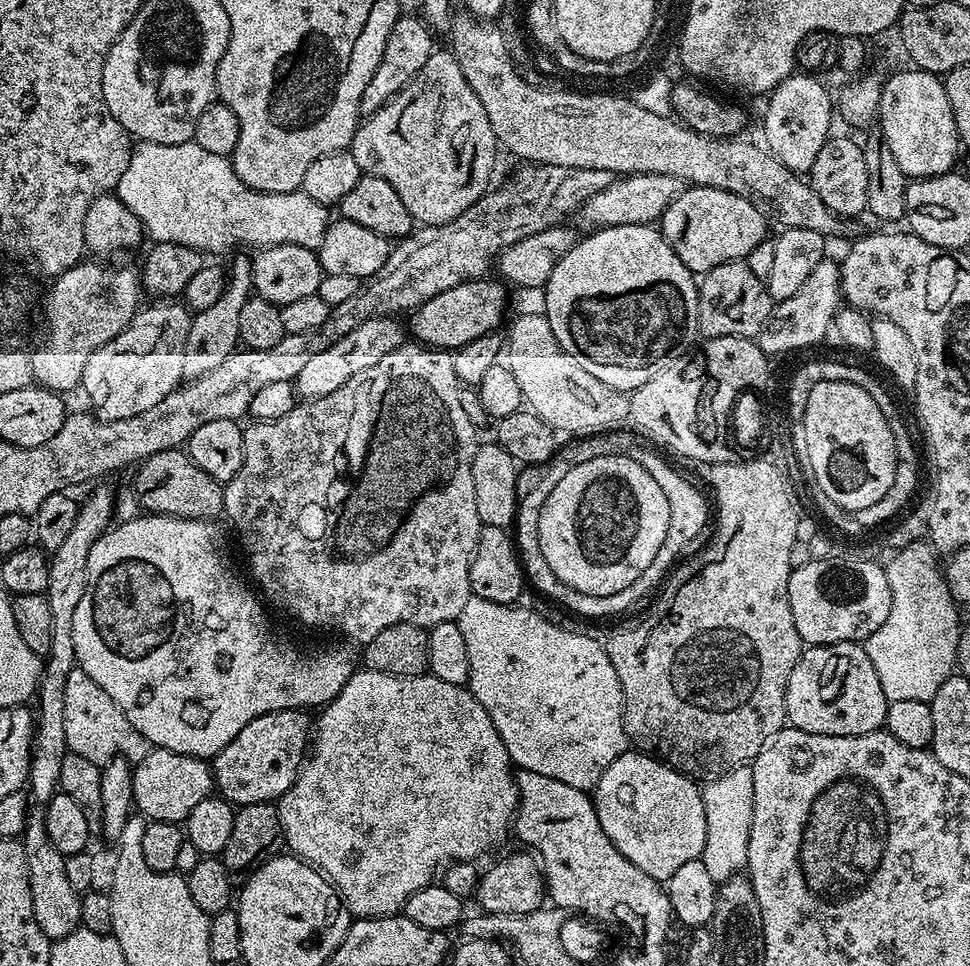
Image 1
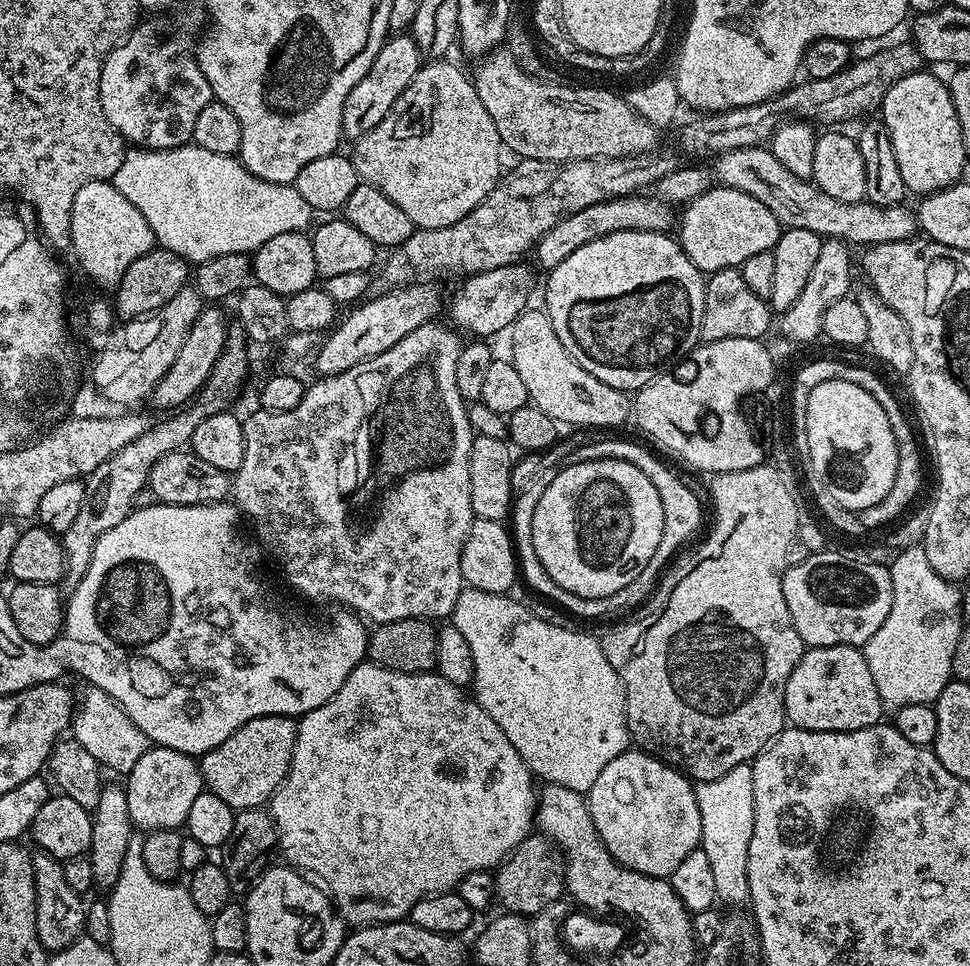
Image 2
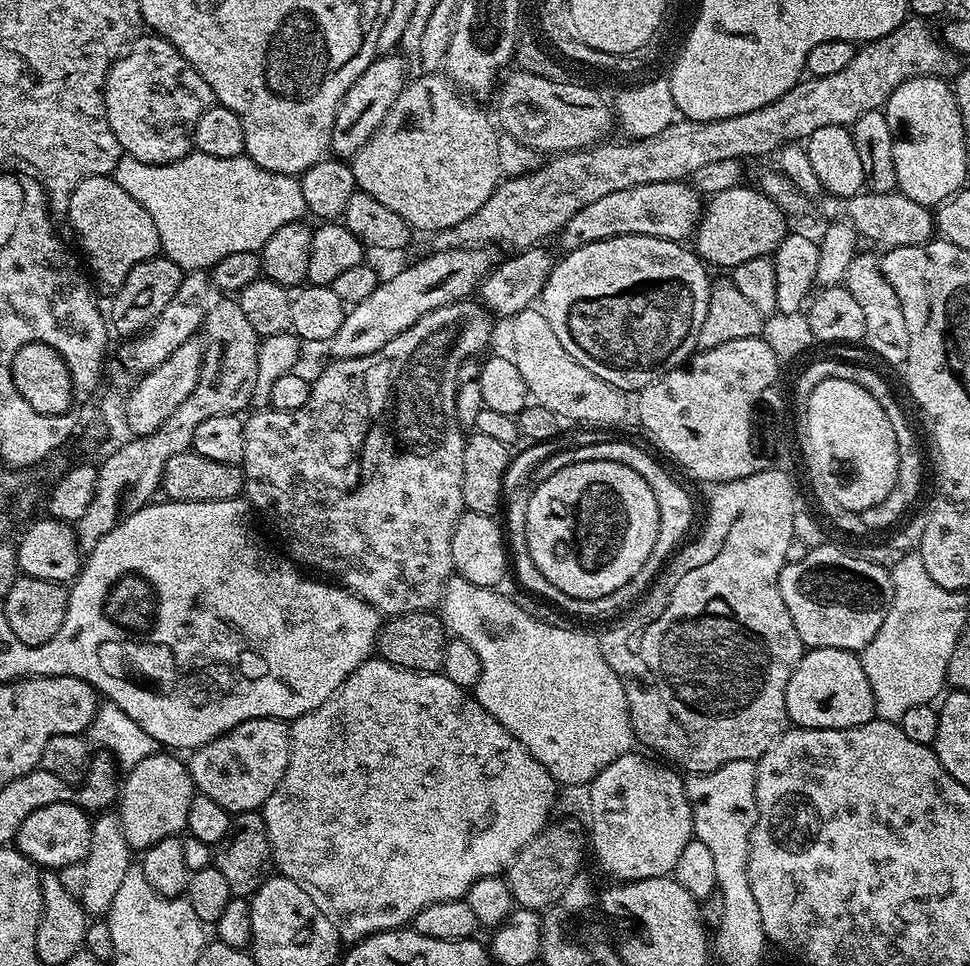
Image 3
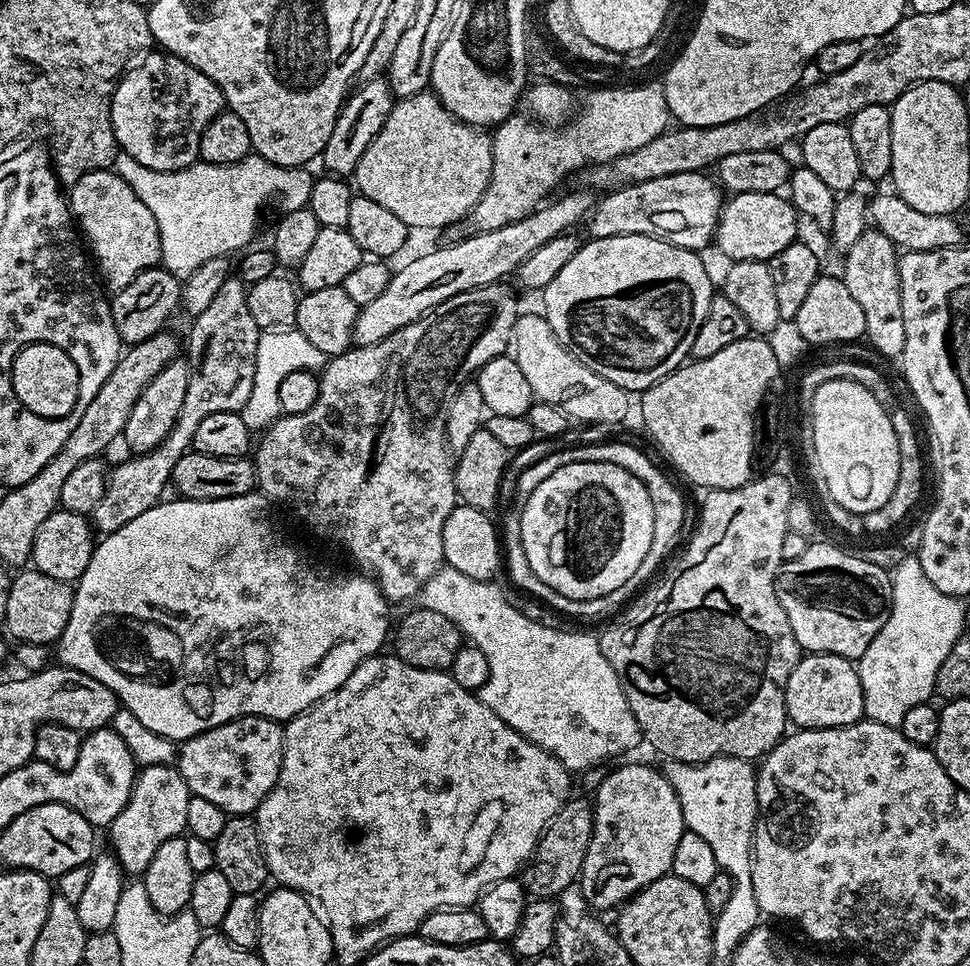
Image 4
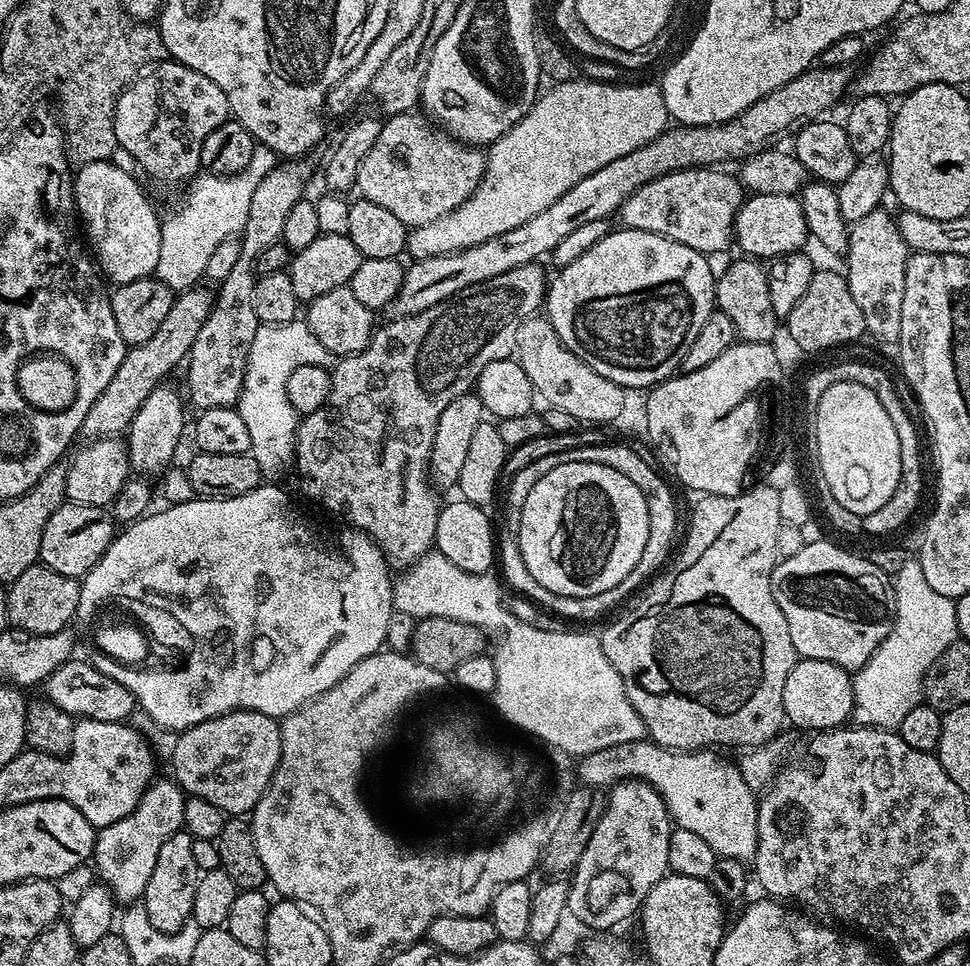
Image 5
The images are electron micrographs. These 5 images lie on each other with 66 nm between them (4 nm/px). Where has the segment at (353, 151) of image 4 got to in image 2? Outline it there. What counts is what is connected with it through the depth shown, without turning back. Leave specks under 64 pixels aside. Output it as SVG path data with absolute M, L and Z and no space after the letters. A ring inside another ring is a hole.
M392 34L384 41L383 46L378 50L370 70L362 74L362 82L350 90L350 95L346 97L346 106L342 106L342 130L341 137L345 141L355 142L361 140L386 114L390 114L390 106L398 102L402 90L410 86L410 82L418 74L422 67L422 50L418 42L414 42L411 34Z

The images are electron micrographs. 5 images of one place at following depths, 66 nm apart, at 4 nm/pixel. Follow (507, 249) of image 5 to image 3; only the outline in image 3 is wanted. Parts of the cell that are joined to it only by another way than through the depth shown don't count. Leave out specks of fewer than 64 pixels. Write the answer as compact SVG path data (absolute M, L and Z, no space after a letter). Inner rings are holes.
M484 246L433 251L432 256L394 273L389 280L381 279L370 298L362 298L362 302L347 309L342 330L338 330L330 342L331 355L337 360L345 360L374 354L374 350L382 350L390 338L398 338L398 334L410 330L418 318L455 300L471 297L494 267L494 259L488 252L491 251Z

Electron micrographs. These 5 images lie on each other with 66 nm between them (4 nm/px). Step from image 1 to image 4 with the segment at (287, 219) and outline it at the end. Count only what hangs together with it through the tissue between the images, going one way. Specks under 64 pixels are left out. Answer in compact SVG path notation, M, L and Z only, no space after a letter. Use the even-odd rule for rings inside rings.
M117 151L114 171L154 214L161 236L159 263L167 272L181 278L194 274L210 258L247 249L253 243L256 219L264 204L272 199L280 200L284 212L306 208L314 179L307 167L283 168L255 154L233 164L197 162L173 172L159 172L142 166L142 162L134 162L130 154Z

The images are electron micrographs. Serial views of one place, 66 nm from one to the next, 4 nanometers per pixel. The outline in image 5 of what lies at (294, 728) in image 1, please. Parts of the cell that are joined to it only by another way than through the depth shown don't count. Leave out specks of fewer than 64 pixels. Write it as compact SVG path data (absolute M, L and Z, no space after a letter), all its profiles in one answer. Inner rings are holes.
M239 708L218 718L210 718L198 726L190 726L186 731L179 733L170 761L173 772L171 775L188 796L206 798L206 802L218 806L218 810L222 810L229 817L244 816L251 813L267 790L281 754L280 720L274 716L258 714L254 710Z

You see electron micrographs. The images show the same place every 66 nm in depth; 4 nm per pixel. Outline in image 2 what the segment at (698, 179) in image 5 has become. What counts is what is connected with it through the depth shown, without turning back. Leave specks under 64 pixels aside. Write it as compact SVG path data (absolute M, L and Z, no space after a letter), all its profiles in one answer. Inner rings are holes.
M652 194L613 196L611 200L603 200L594 206L586 206L586 210L578 210L574 214L562 218L562 222L550 226L550 230L546 230L546 234L542 234L540 241L535 244L534 255L536 254L536 260L544 267L544 270L551 270L562 262L566 262L566 258L570 258L570 254L574 254L574 250L578 250L598 238L606 238L615 232L667 233L668 227L671 224L673 227L674 224L674 212L673 216L672 212L673 209L669 205L662 200L657 200Z

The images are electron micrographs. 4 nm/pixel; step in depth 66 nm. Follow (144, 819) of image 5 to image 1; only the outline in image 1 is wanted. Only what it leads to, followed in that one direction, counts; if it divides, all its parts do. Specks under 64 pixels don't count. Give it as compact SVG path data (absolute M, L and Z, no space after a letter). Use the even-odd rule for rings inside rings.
M153 747L132 769L135 811L148 820L182 822L207 796L213 795L212 769L207 759Z

